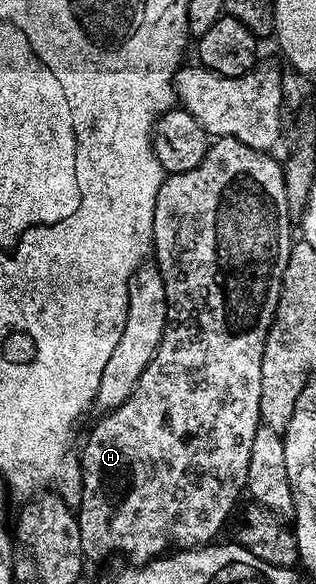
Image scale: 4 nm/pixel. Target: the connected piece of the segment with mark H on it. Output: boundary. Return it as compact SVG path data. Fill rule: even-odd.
M218 138L209 145L206 156L198 168L190 168L190 172L167 175L158 188L158 196L154 204L154 224L152 240L154 243L154 261L166 288L168 301L168 319L162 332L162 340L158 344L158 352L154 360L142 372L142 380L130 392L127 400L117 410L107 411L104 419L93 428L84 442L84 454L79 455L82 471L82 496L78 507L80 520L80 547L84 549L85 559L108 558L111 554L121 554L129 558L129 563L143 564L153 562L169 552L178 550L194 550L209 545L212 538L224 526L224 521L231 514L248 485L248 469L250 468L250 447L254 444L256 429L261 426L260 397L262 396L262 352L266 348L266 336L276 314L276 305L280 299L282 276L286 272L286 260L290 260L292 243L293 211L288 209L286 200L286 184L284 168L279 161L272 159L271 153L250 148L250 144L242 144L242 140Z

